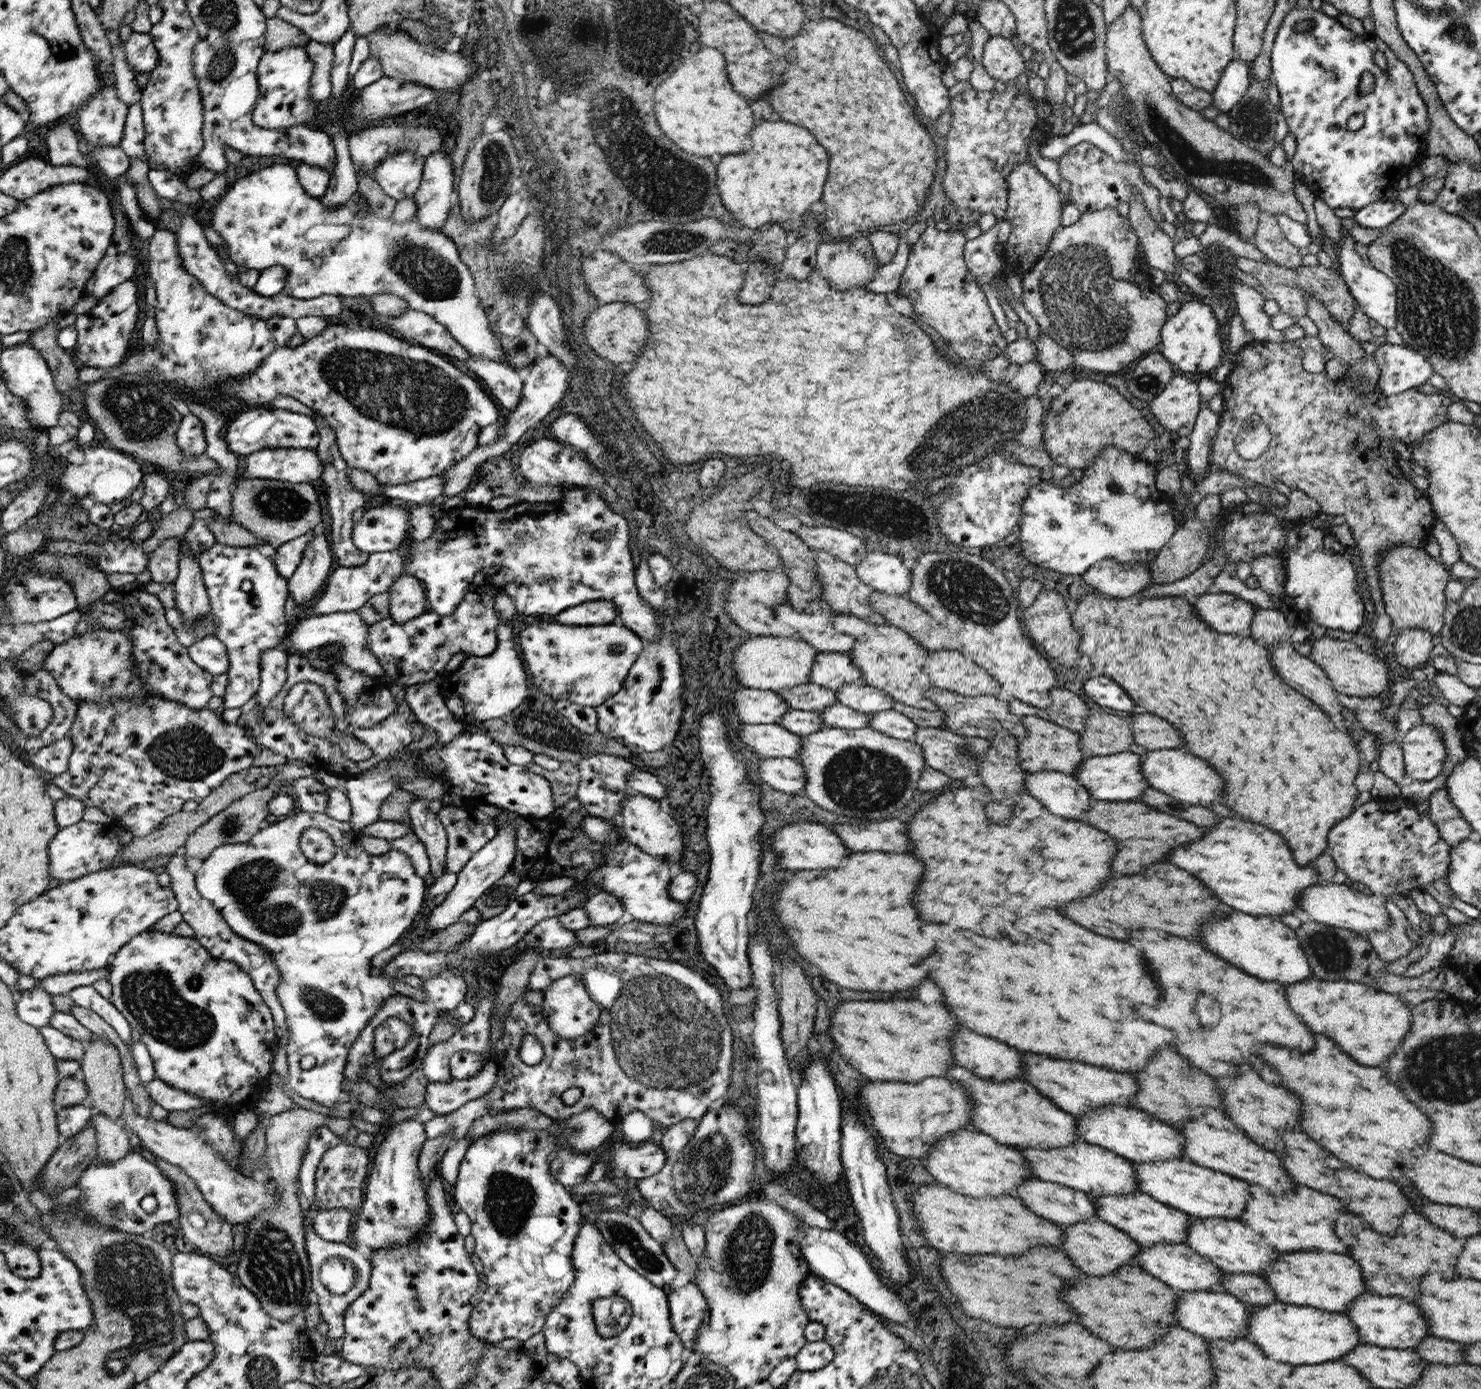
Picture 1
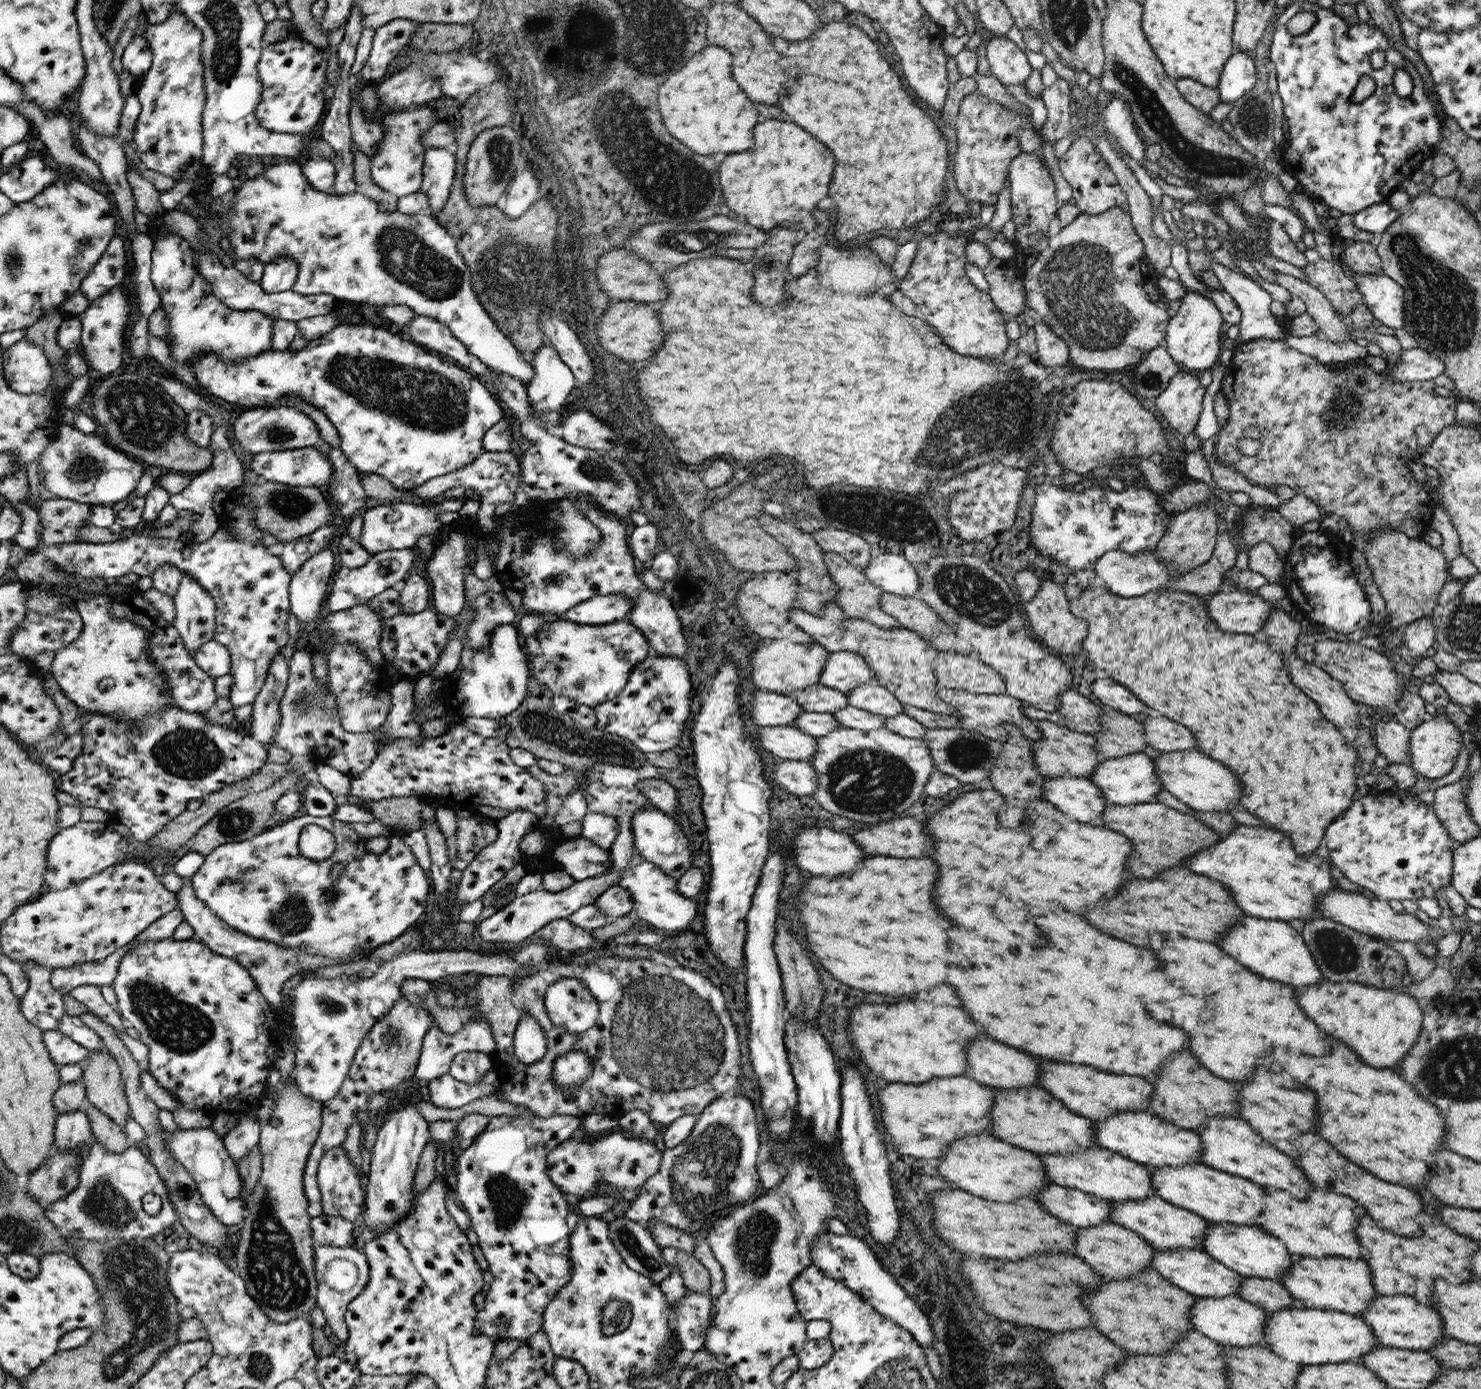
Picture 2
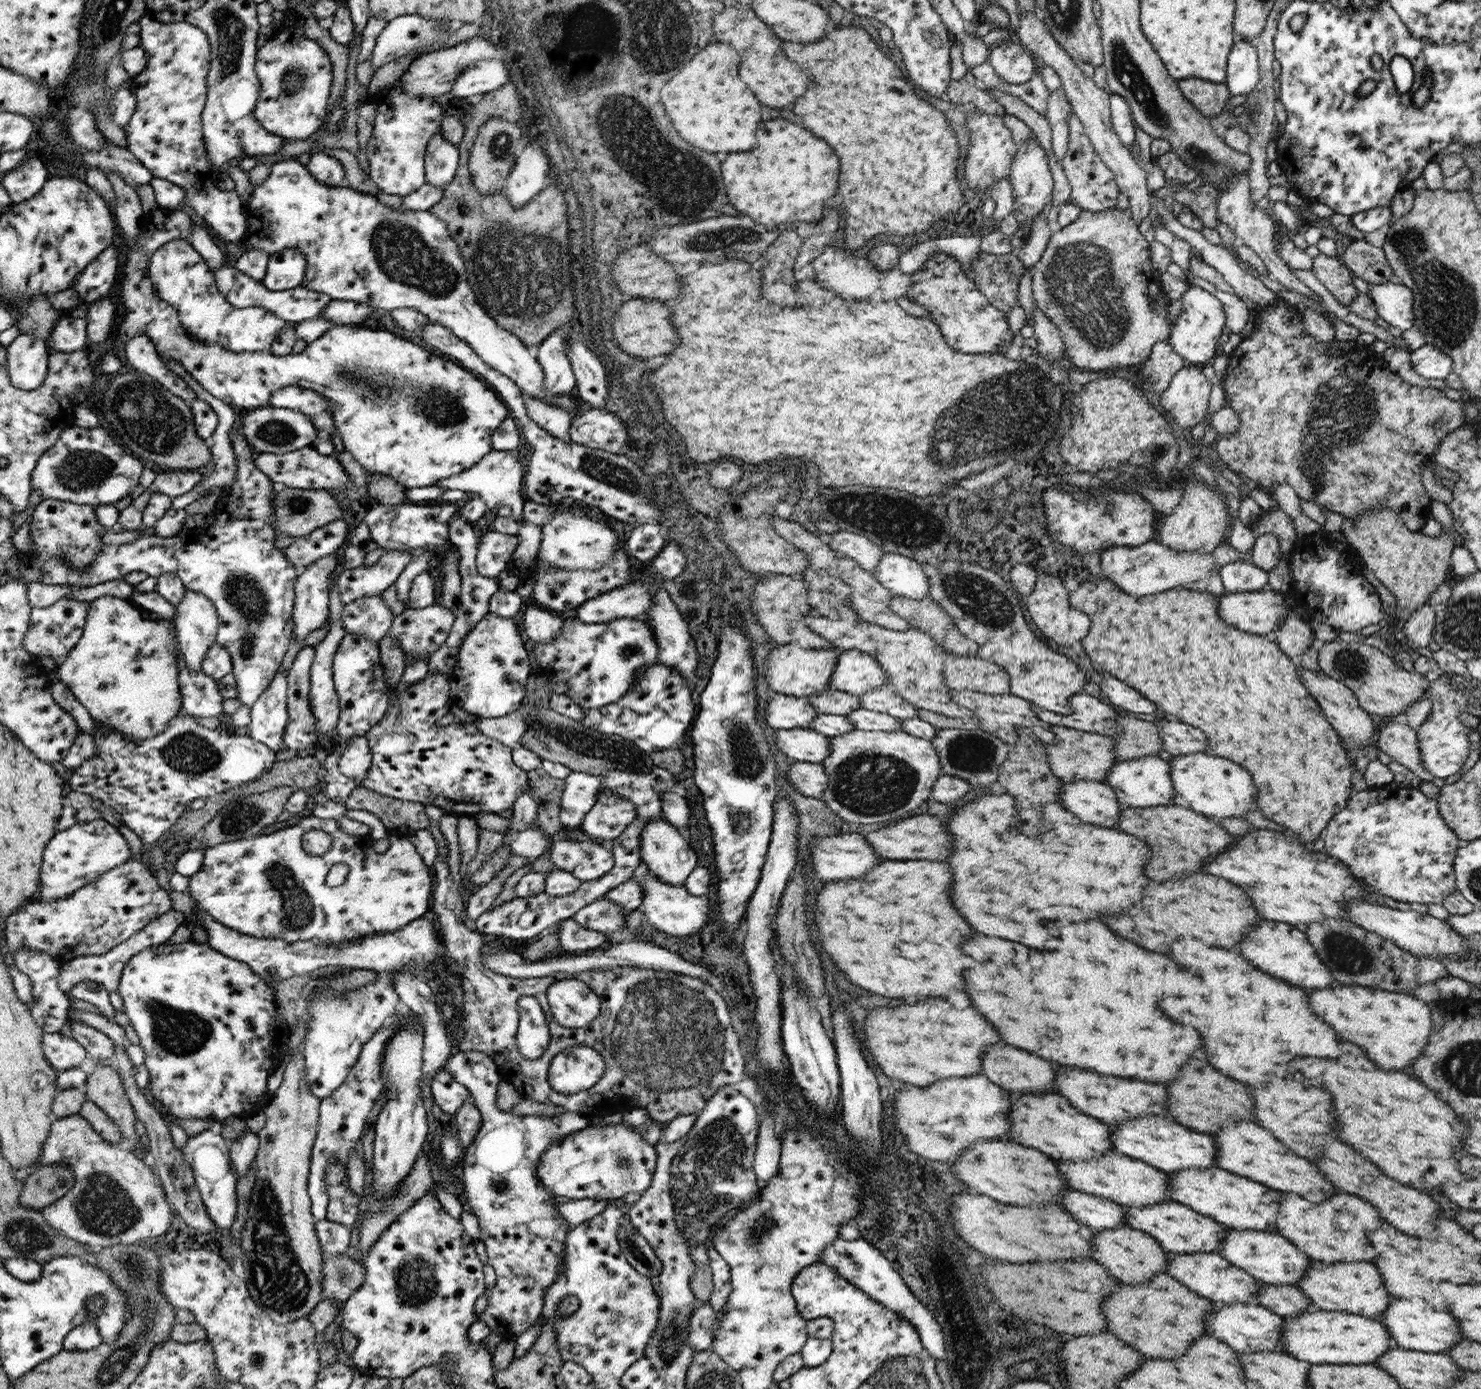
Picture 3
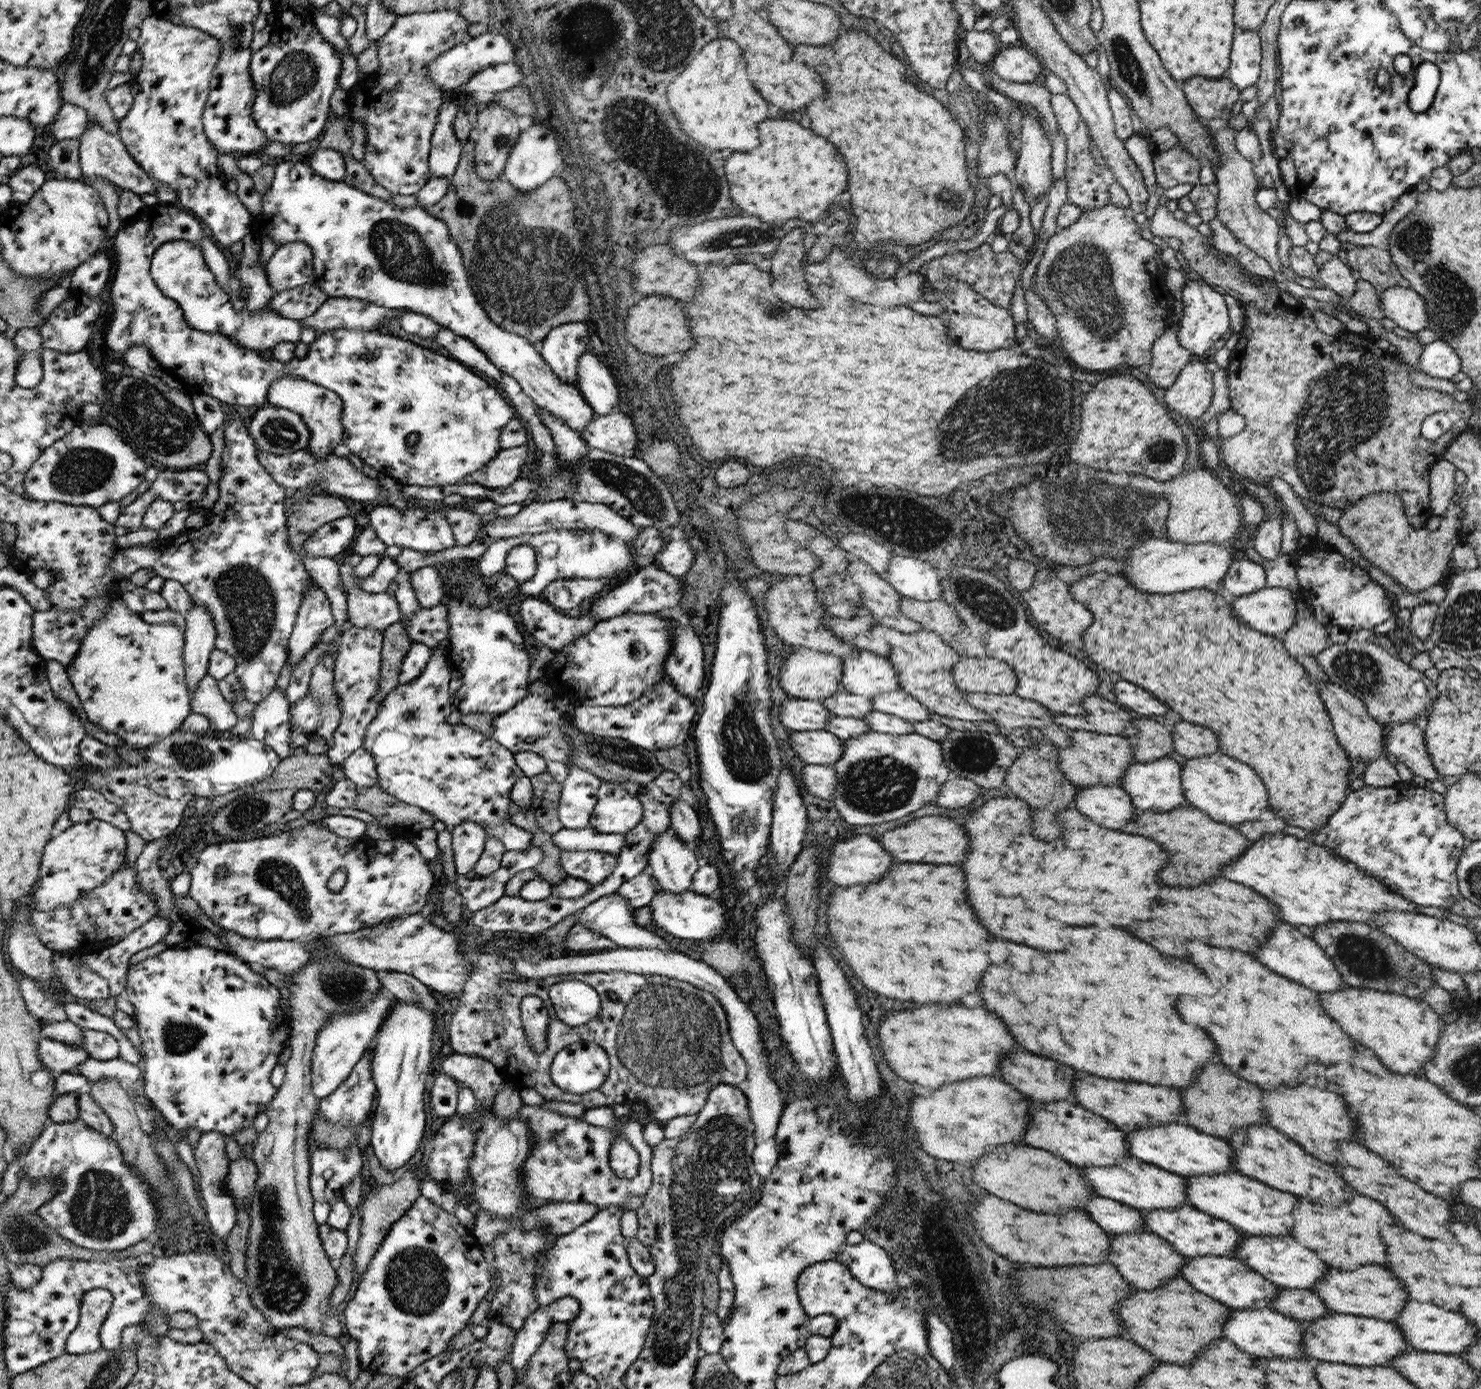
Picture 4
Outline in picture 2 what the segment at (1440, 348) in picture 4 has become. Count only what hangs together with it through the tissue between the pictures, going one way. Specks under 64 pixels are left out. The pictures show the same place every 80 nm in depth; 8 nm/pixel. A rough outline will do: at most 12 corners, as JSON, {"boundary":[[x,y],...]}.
{"boundary":[[1418,346],[1403,349],[1387,375],[1396,384],[1434,380],[1444,361]]}

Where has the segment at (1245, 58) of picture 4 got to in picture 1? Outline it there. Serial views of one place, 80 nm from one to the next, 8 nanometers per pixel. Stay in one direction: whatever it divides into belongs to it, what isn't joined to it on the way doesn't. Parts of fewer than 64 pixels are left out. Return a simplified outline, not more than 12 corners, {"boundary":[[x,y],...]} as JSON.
{"boundary":[[1234,58],[1212,92],[1228,113],[1251,85],[1251,64]]}

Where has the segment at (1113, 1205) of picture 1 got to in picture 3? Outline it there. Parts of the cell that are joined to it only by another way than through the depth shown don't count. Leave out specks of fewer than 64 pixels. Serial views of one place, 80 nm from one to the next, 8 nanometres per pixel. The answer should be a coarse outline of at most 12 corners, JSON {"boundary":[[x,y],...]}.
{"boundary":[[1172,1201],[1125,1208],[1168,1253],[1218,1253],[1224,1224]]}

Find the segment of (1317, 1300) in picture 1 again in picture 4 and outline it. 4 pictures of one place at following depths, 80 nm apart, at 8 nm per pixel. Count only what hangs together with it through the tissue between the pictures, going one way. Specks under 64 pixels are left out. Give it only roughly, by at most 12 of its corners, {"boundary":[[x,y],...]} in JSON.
{"boundary":[[1329,1267],[1311,1290],[1333,1313],[1391,1322],[1407,1303],[1386,1268]]}

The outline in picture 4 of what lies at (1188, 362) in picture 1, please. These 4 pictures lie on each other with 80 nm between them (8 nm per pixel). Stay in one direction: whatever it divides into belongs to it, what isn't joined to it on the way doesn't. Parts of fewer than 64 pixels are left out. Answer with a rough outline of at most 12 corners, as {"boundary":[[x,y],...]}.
{"boundary":[[1188,277],[1181,347],[1206,360],[1230,332],[1224,297]]}

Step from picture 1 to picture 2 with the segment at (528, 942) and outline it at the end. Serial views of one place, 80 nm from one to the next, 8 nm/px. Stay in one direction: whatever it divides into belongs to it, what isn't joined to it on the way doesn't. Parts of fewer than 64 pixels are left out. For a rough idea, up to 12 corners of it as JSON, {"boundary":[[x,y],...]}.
{"boundary":[[553,920],[540,938],[558,950],[592,946],[593,930]]}

